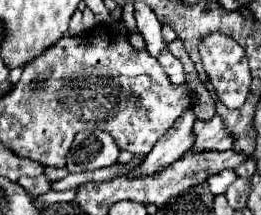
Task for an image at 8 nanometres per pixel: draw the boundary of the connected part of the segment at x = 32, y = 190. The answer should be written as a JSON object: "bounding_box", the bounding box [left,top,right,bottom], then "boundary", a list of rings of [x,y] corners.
{"bounding_box":[17,174,51,196],"boundary":[[[41,174],[37,178],[23,176],[23,178],[17,180],[17,184],[23,186],[23,190],[27,190],[27,194],[31,194],[31,196],[41,196],[41,194],[51,190],[51,180],[45,174]]]}

